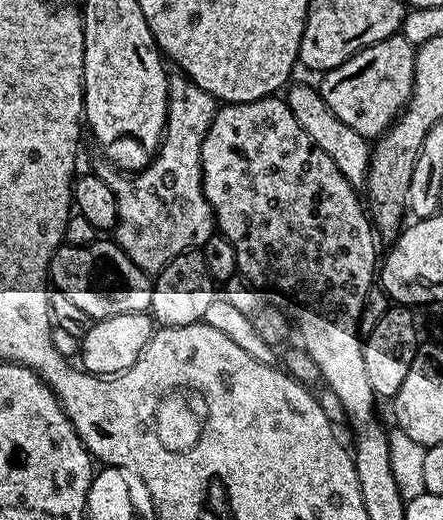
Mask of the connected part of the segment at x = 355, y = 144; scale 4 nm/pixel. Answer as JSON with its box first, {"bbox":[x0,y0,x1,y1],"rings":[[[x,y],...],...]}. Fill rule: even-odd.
{"bbox":[284,83,371,188],"rings":[[[296,83],[284,95],[287,105],[292,109],[292,117],[296,117],[300,129],[308,133],[314,146],[324,149],[324,153],[332,157],[336,169],[344,173],[346,180],[354,188],[361,188],[366,181],[366,171],[370,168],[371,144],[360,133],[356,133],[352,125],[344,125],[344,121],[340,121],[340,117],[336,117],[336,113],[328,109],[328,101],[324,101],[321,90],[317,86],[309,87],[306,83]]]}

